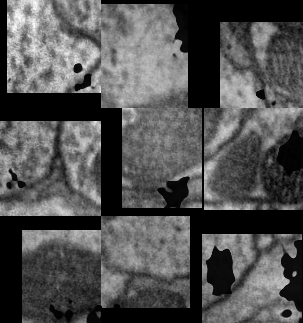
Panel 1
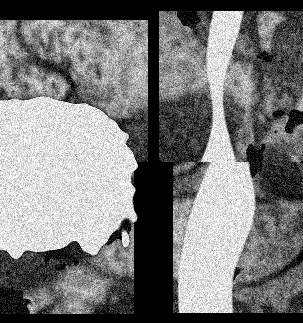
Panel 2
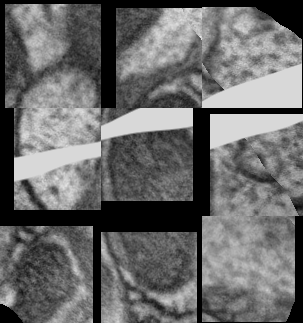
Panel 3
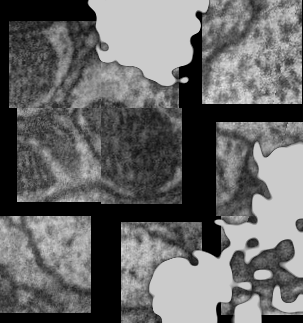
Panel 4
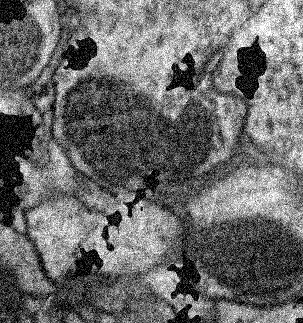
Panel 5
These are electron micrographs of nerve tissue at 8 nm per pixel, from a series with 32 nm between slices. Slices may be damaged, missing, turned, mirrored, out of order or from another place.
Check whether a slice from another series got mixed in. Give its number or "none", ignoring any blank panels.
none

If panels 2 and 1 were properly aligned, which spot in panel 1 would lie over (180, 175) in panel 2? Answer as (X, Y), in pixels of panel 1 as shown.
(196, 178)

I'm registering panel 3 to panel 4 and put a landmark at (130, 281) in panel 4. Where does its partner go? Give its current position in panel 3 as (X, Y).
(50, 111)

